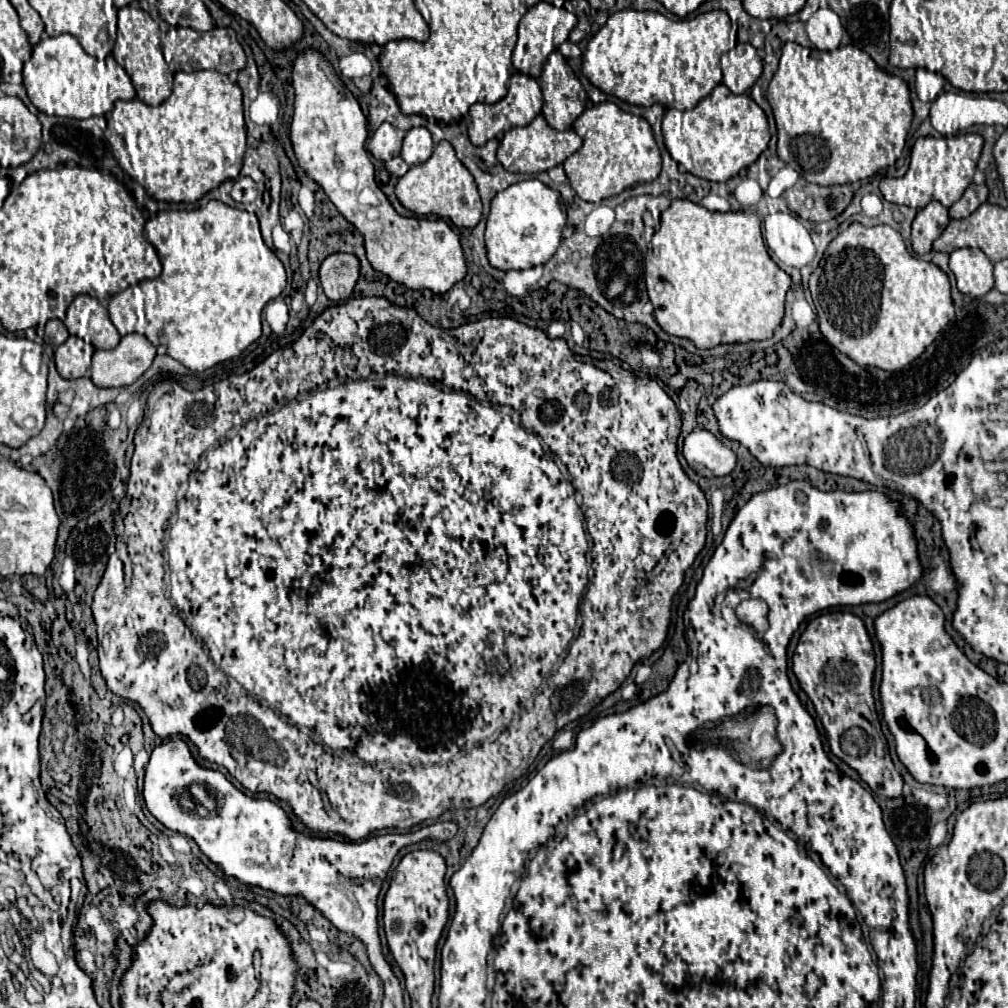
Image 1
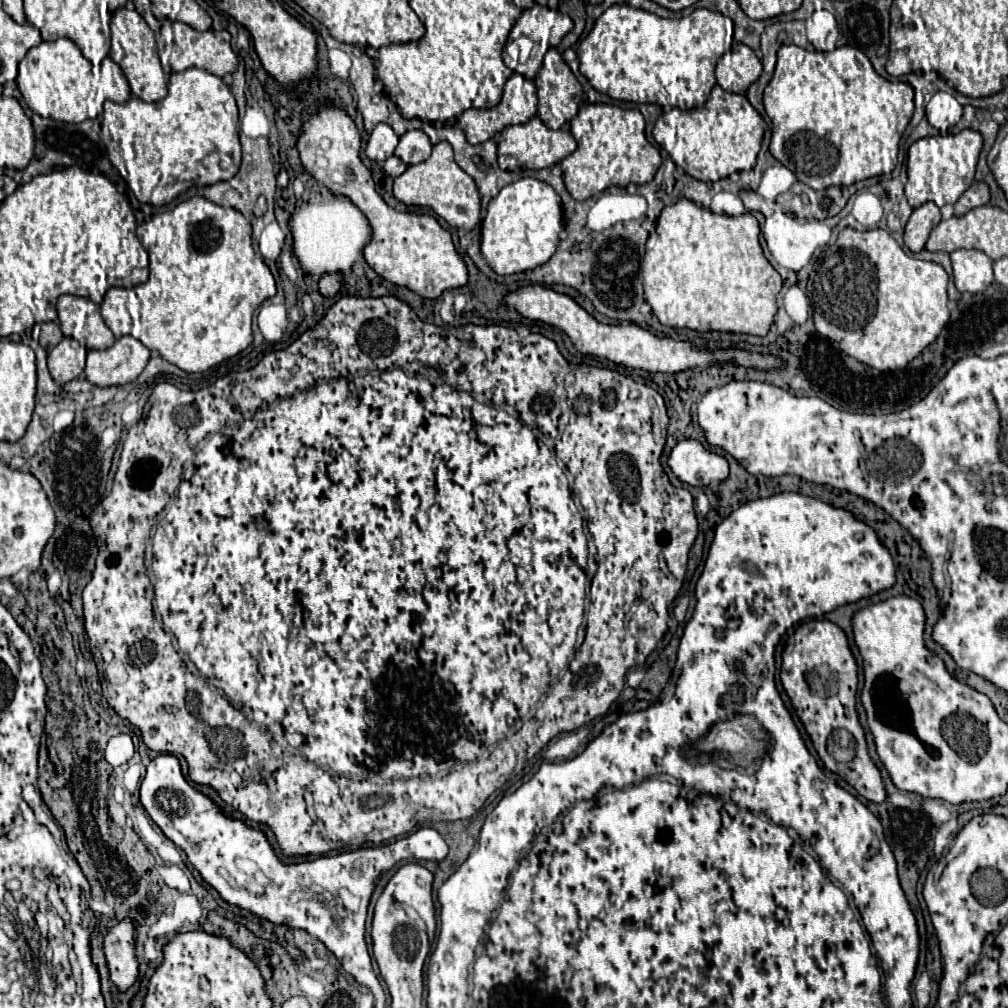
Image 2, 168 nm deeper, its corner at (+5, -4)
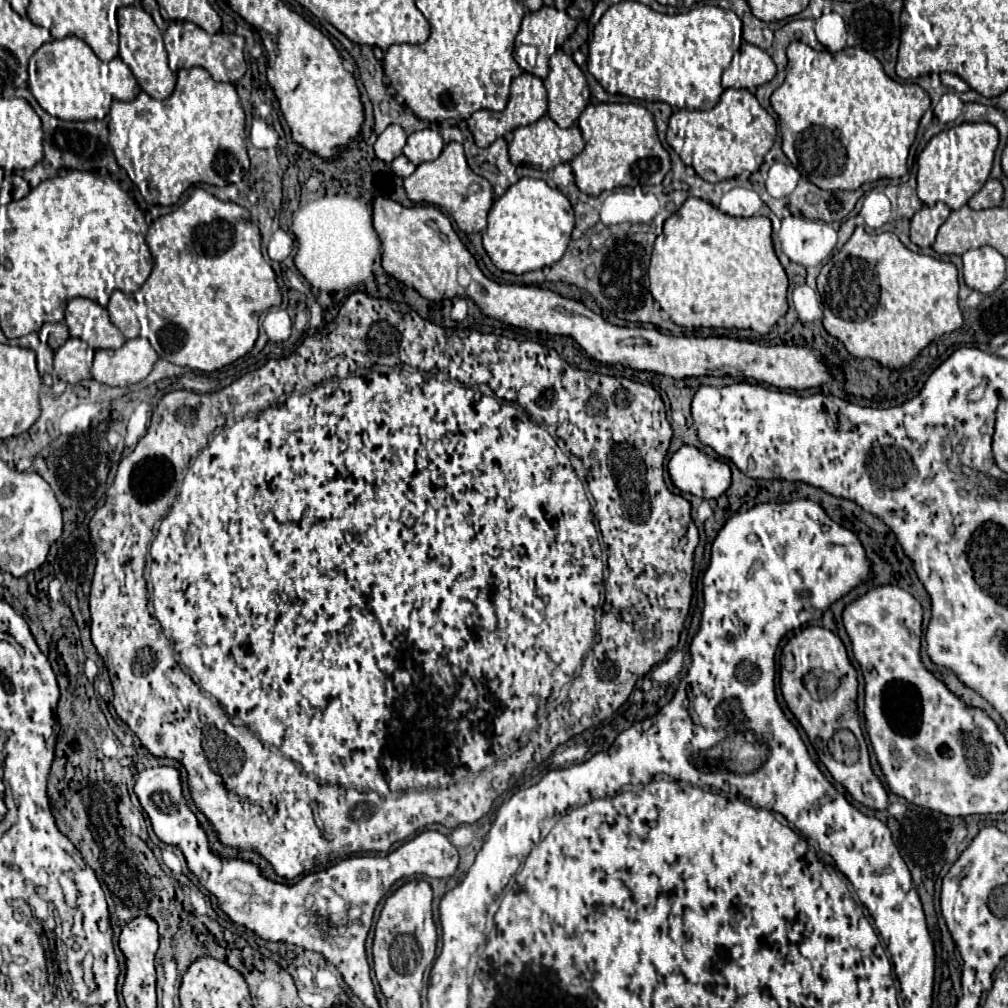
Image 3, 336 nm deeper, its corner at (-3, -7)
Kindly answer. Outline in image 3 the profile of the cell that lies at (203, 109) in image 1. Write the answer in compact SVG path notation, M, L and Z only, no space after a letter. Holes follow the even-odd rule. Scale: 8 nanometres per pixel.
M190 68L178 72L176 90L170 98L156 102L146 92L140 92L132 102L112 102L110 110L110 146L118 164L128 172L148 204L172 206L192 184L238 184L248 172L250 160L246 154L244 110L240 106L234 84L212 80L204 68Z

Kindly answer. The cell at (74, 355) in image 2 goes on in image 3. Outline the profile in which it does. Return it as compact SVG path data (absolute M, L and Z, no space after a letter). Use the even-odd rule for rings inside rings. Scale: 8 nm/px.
M70 338L54 354L54 374L70 384L90 376L95 350L80 338Z

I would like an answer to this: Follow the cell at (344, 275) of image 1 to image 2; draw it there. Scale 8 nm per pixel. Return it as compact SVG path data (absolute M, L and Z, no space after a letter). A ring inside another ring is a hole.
M330 273L330 275L322 275L318 289L324 297L334 297L342 287L342 275L340 273Z

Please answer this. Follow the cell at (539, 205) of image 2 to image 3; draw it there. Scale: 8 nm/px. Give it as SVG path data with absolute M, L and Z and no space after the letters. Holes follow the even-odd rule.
M522 178L510 186L502 198L494 200L482 240L484 250L498 270L526 274L558 262L570 242L572 230L574 210L568 198L560 190L550 188L544 180Z

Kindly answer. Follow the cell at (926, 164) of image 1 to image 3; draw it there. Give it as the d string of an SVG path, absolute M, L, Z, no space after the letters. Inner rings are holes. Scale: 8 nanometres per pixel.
M970 124L948 128L936 134L918 156L918 198L926 206L944 202L950 210L962 208L988 180L994 150L998 146L998 130L992 124Z

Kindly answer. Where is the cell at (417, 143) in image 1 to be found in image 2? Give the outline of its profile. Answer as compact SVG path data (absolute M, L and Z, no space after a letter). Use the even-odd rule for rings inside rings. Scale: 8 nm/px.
M406 131L394 151L394 155L398 155L406 165L422 163L430 157L430 153L432 143L424 131Z

